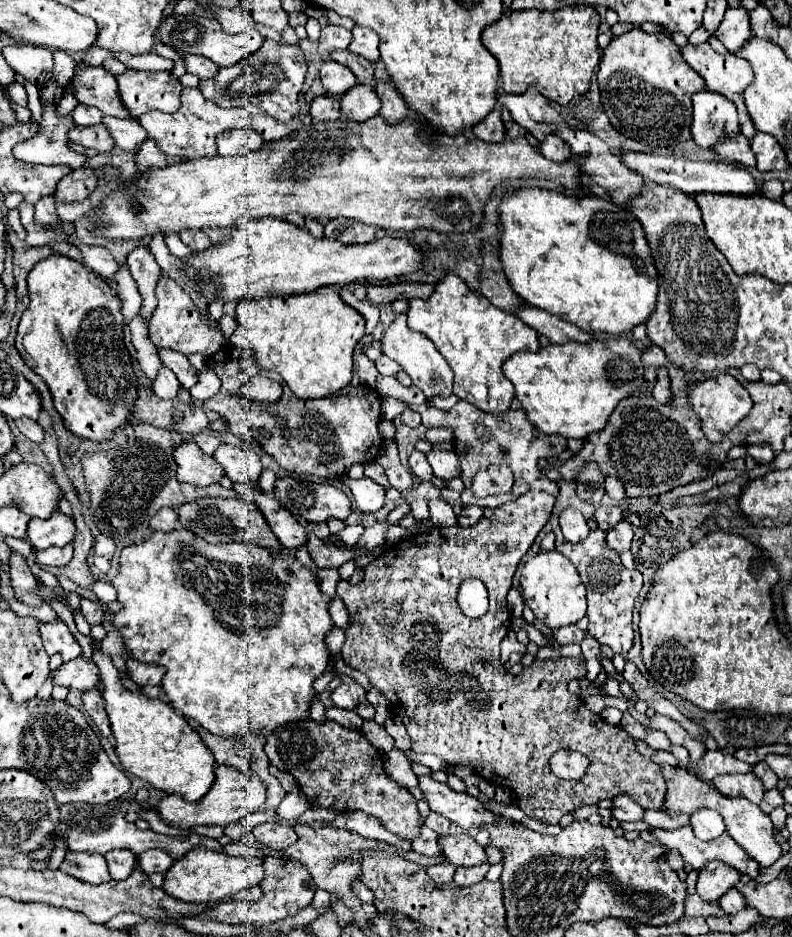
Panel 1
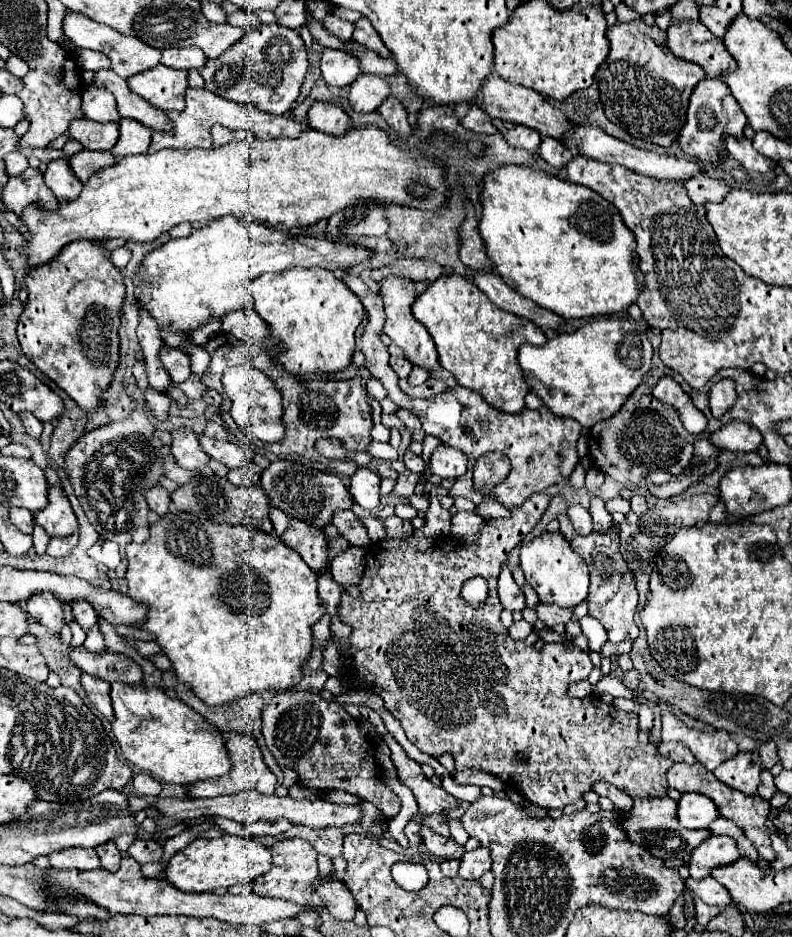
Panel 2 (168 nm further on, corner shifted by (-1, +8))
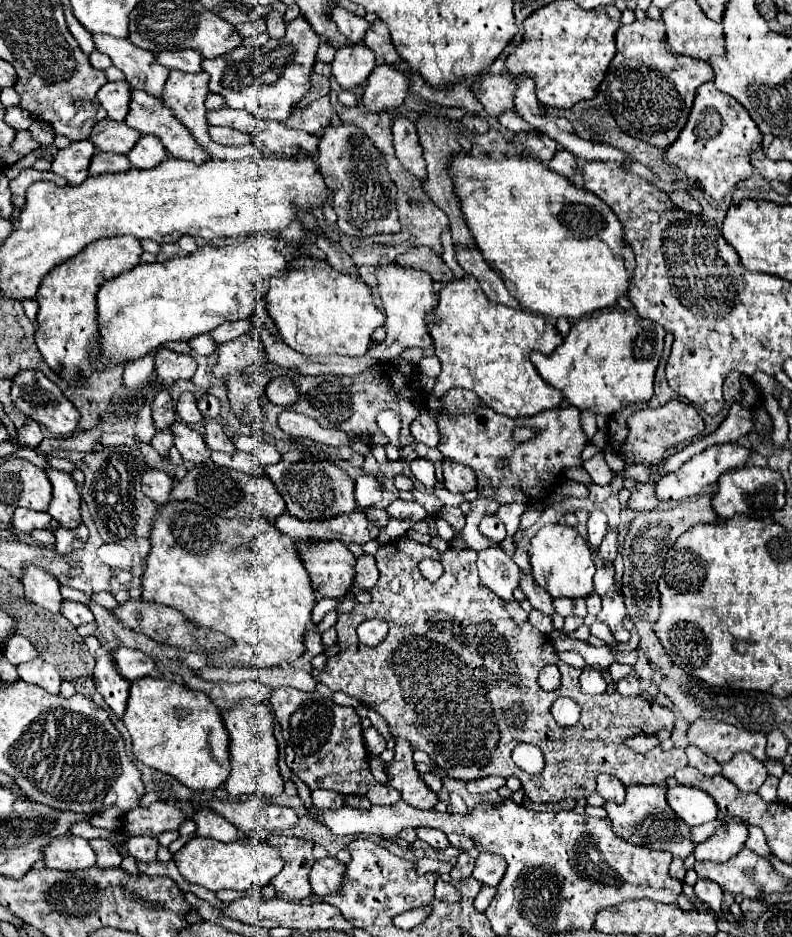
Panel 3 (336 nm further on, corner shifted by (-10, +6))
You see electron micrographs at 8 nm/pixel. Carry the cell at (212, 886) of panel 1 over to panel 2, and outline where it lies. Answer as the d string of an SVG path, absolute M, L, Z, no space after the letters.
M224 835L218 839L196 839L172 855L166 867L166 881L186 893L213 892L236 883L252 883L256 877L270 871L270 859L270 851L248 837Z

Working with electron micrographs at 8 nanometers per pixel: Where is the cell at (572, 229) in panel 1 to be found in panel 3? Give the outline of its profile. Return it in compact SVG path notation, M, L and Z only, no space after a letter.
M459 153L453 155L453 159L449 161L449 175L453 179L453 191L457 193L457 199L461 201L461 213L465 217L465 223L469 227L469 231L473 233L475 245L481 251L483 259L489 261L491 269L499 275L499 279L505 283L507 291L519 301L519 305L531 313L537 315L545 315L545 317L567 317L567 319L579 319L583 315L589 315L597 309L605 309L605 307L613 307L617 303L619 297L623 297L627 293L629 287L629 279L631 273L635 269L635 255L629 249L629 245L623 243L623 225L619 223L619 219L615 217L615 213L599 199L595 197L595 193L587 191L587 189L577 189L567 177L551 171L547 165L543 165L541 159L527 159L527 157L503 157L503 159L491 159L489 155L485 157L475 157L471 153Z

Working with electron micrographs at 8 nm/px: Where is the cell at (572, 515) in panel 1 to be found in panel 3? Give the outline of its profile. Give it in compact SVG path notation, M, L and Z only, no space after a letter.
M593 511L587 521L587 541L591 547L599 547L607 533L607 515L603 511Z

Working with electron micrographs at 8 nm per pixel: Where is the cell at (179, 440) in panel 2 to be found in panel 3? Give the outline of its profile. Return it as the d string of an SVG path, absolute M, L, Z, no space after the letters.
M177 421L171 425L171 433L175 437L175 447L181 453L181 457L187 463L203 463L205 459L209 459L211 451L205 445L205 439L199 431L195 431L193 427Z

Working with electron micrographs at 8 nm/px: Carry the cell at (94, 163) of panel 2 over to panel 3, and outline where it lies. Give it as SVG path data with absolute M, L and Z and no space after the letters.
M97 151L91 167L89 167L89 175L103 175L103 173L123 173L131 169L131 161L127 161L125 155L117 155L117 153L103 153Z

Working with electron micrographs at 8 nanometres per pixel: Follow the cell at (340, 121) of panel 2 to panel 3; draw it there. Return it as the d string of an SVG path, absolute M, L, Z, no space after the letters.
M351 123L325 127L319 143L319 171L333 191L331 205L339 215L337 227L345 235L397 233L401 229L395 209L397 187L387 173L387 161L369 137Z

